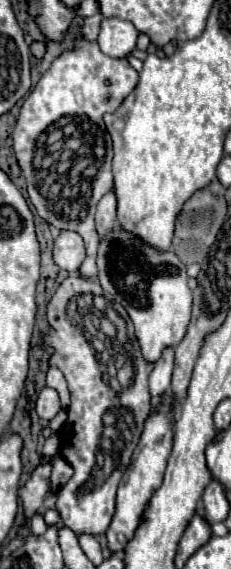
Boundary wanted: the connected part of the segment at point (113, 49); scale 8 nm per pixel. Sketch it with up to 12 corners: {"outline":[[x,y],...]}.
{"outline":[[119,17],[103,19],[99,49],[113,59],[129,57],[137,29]]}

